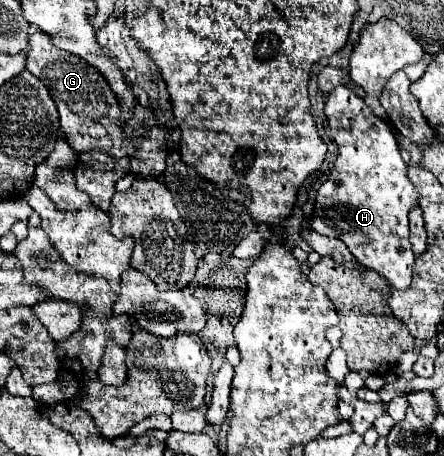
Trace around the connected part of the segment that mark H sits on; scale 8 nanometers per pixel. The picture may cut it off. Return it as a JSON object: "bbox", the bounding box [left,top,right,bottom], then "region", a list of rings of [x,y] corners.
{"bbox":[310,87,418,289],"region":[[[336,87],[328,95],[326,117],[334,133],[334,143],[338,145],[338,157],[328,179],[318,189],[316,203],[314,203],[314,217],[310,219],[310,227],[320,235],[338,237],[340,241],[344,241],[344,245],[348,247],[348,251],[354,255],[354,259],[360,265],[380,271],[380,275],[394,289],[406,289],[412,281],[412,265],[414,265],[414,253],[408,241],[408,213],[412,207],[418,205],[418,191],[408,177],[408,165],[400,157],[396,137],[392,129],[386,127],[386,123],[382,123],[382,119],[378,119],[370,111],[364,99],[352,93],[348,87]]]}

